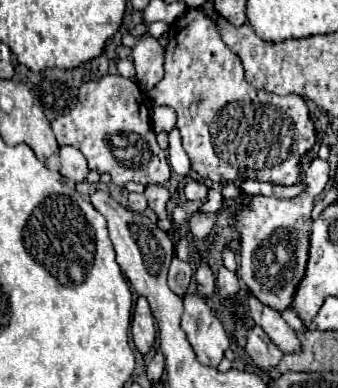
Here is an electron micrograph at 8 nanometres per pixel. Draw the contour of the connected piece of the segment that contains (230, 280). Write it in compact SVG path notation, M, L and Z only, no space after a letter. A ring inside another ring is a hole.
M220 267L220 271L218 271L218 275L216 275L218 279L218 291L220 291L220 295L224 295L224 297L234 297L234 295L238 295L238 291L240 291L240 281L238 281L238 275L234 273L234 271L228 271L226 267Z

